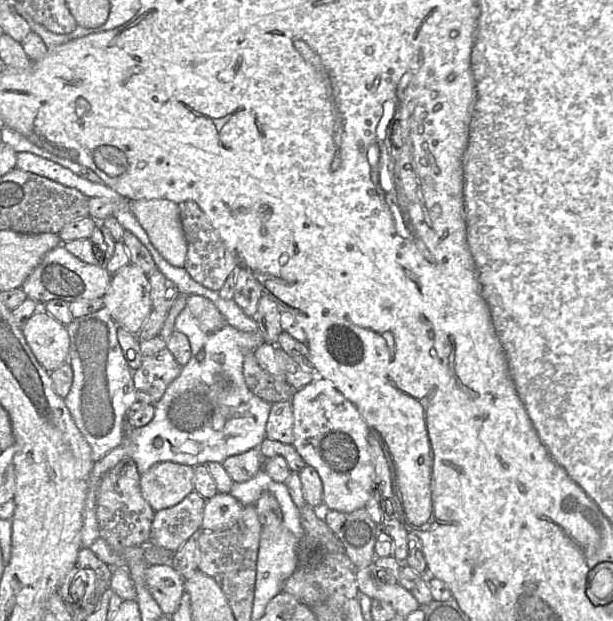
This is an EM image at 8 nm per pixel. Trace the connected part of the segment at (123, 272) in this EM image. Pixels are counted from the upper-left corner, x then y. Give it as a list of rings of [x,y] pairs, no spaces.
[[[130,262],[112,275],[102,300],[116,325],[137,335],[152,311],[148,275]]]

